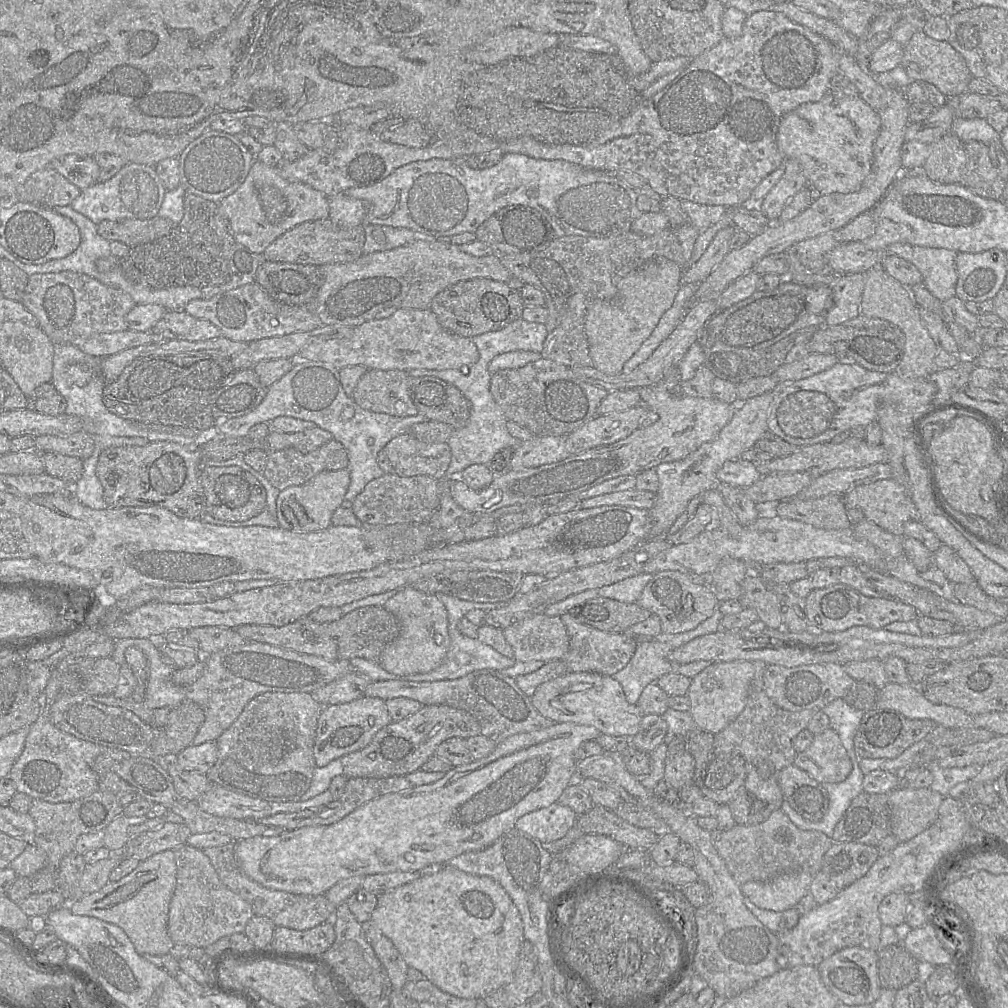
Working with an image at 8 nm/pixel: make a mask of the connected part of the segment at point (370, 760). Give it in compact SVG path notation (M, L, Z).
M423 705L416 713L381 728L363 749L342 756L339 759L343 766L342 775L348 779L406 776L420 770L443 741L452 737L467 739L480 734L478 721L467 711L447 705Z

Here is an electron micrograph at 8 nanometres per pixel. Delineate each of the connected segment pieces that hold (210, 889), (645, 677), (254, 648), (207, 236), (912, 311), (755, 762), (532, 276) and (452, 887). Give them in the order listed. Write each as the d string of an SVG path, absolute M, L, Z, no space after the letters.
M188 844L177 847L173 851L176 862L176 887L169 905L167 923L168 934L173 943L206 948L225 936L244 932L248 921L254 916L252 908L223 884L210 859L202 850Z
M717 603L717 608L715 609L712 616L709 617L708 619L706 619L701 624L699 624L693 630L682 632L679 634L672 635L672 636L663 636L662 635L657 638L640 640L638 643L637 649L635 650L635 653L633 654L633 656L630 659L630 661L628 662L628 664L623 669L621 669L620 671L618 671L617 673L615 673L613 675L614 679L616 679L620 683L620 685L623 689L623 692L625 694L626 700L630 704L638 704L640 696L646 686L648 686L651 683L656 683L657 680L660 677L662 677L663 675L675 671L675 664L670 660L670 655L672 654L672 652L674 650L676 650L677 648L681 647L682 645L686 644L687 642L693 640L694 638L697 638L697 637L700 637L700 636L703 636L706 634L712 634L712 633L717 632L718 630L720 630L722 617L723 617L723 614L719 610L718 603Z
M248 642L202 657L206 664L203 674L196 682L186 687L186 698L200 705L205 713L205 721L193 740L194 745L216 742L239 717L247 703L259 694L313 693L333 680L355 672L349 660L330 661L257 642Z
M186 194L184 216L169 234L153 242L130 247L127 255L117 259L119 259L125 279L132 285L150 290L181 286L194 286L202 289L206 286L221 285L229 281L229 253L234 244L233 232L217 203L194 194Z
M875 266L865 272L860 314L888 321L902 331L905 338L904 352L896 372L903 378L928 377L933 370L940 370L935 369L933 364L937 346L920 320L910 289L892 278L881 266Z
M757 660L753 663L756 670L755 670L754 678L752 679L748 689L747 703L744 710L724 730L722 730L721 732L715 735L713 733L703 730L695 730L689 733L687 736L688 748L695 761L694 784L701 790L705 798L714 800L720 805L726 805L731 801L731 799L734 797L735 793L739 790L739 788L745 786L746 790L755 797L755 800L760 806L763 807L763 804L764 805L769 804L769 805L773 805L774 810L776 810L776 809L781 809L781 805L784 800L782 791L778 783L778 776L785 767L794 764L794 760L796 757L796 751L794 749L794 739L801 731L807 728L810 720L812 719L816 711L813 709L807 709L798 712L792 712L792 711L784 710L778 707L777 705L775 705L768 697L764 685L764 673L766 668L768 667L768 664L760 660Z
M688 224L678 229L668 227L654 235L641 235L633 231L605 238L570 235L557 237L547 248L538 252L500 256L502 264L513 278L535 286L545 297L548 318L544 324L547 337L541 351L542 358L567 367L593 367L585 334L585 316L588 309L597 302L612 299L617 293L618 284L653 258L664 257L683 267L692 255L699 234L700 231L695 226Z
M443 865L378 896L372 923L393 942L409 967L419 970L443 992L464 999L484 999L512 979L525 941L523 922L508 893L493 878Z

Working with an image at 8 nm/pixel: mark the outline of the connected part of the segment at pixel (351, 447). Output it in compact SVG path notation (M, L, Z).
M294 361L292 369L267 388L262 402L248 414L255 417L254 420L265 419L267 423L279 416L290 416L312 421L330 432L333 439L344 446L349 457L347 470L350 485L344 498L344 503L348 505L370 481L385 474L378 465L377 457L387 443L413 425L428 420L419 412L415 416L396 417L360 408L346 395L340 382L339 369L320 361Z

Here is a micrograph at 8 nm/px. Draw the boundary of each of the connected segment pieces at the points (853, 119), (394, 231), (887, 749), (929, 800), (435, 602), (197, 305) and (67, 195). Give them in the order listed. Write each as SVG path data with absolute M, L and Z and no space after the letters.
M827 93L816 102L801 104L787 113L780 121L776 141L785 159L797 159L804 172L806 185L817 195L849 193L857 190L868 175L873 159L873 145L880 131L881 120L877 111L858 94Z
M365 224L363 254L388 251L414 241L433 241L438 238L403 227Z
M875 707L864 713L854 737L855 752L860 759L894 759L916 742L925 739L936 725L930 719L910 719L896 710Z
M898 787L889 794L892 833L899 842L914 838L937 819L944 796L931 788Z
M406 587L400 589L383 607L397 618L400 631L398 637L382 651L381 666L397 675L422 674L438 667L446 657L450 638L448 613L437 596Z
M255 282L218 294L208 300L202 298L191 300L185 306L184 312L209 321L224 337L245 343L296 332L309 332L323 326L320 319L308 307L279 302Z
M52 167L31 174L19 188L17 199L35 205L53 208L68 206L81 190Z

